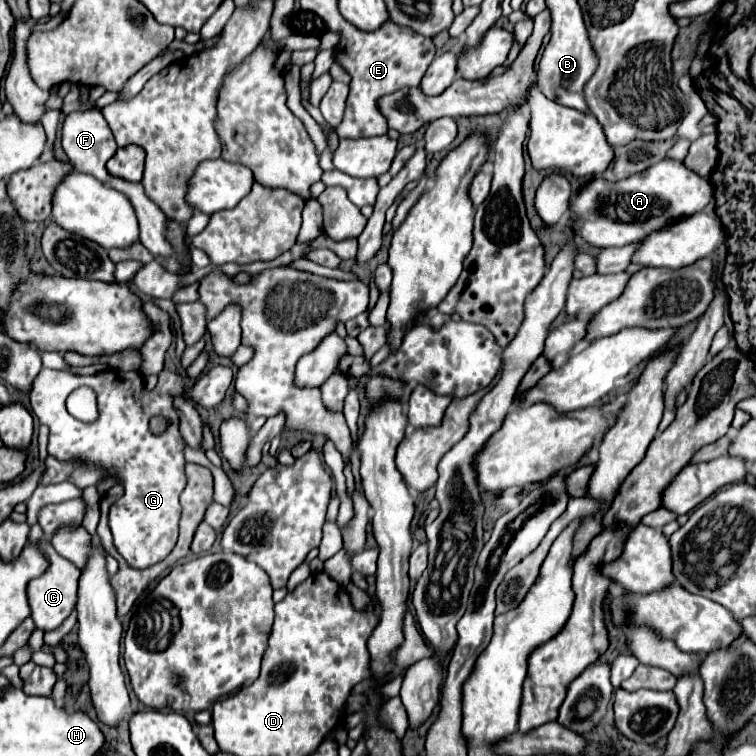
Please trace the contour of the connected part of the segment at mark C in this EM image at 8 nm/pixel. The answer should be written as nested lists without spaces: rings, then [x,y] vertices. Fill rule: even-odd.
[[[38,524],[32,526],[28,540],[36,542],[40,546],[40,550],[50,560],[48,572],[44,572],[44,576],[38,576],[36,580],[32,580],[32,584],[28,584],[28,600],[32,604],[32,620],[36,622],[38,628],[42,628],[44,632],[50,632],[50,630],[56,630],[72,614],[72,610],[78,604],[78,576],[80,576],[80,570],[70,560],[56,554],[56,550],[44,538],[42,528]]]

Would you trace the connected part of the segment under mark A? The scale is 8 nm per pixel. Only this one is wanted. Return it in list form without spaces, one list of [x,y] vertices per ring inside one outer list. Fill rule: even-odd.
[[[664,158],[656,166],[616,184],[608,184],[604,178],[594,178],[588,182],[570,202],[572,228],[596,248],[626,246],[640,242],[648,234],[668,224],[702,212],[712,202],[712,198],[714,188],[708,178],[688,170],[680,160]]]

